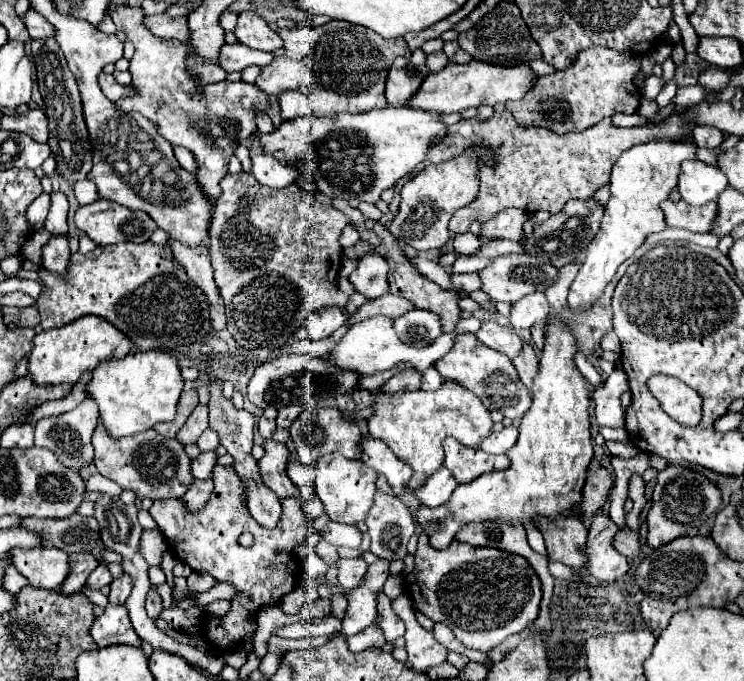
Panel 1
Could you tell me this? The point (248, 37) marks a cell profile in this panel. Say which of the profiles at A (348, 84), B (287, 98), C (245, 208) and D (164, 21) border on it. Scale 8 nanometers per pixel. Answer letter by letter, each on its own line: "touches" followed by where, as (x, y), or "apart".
A: touches (279, 37)
B: apart
C: apart
D: apart

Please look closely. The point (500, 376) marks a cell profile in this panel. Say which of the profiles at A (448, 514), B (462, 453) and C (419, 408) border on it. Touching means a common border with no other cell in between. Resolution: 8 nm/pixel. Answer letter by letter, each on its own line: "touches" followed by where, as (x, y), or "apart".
A: touches (529, 408)
B: apart
C: touches (470, 390)

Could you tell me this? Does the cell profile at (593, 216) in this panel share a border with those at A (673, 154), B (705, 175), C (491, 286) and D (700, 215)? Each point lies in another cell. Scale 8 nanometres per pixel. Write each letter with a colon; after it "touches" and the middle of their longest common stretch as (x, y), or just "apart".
A: touches (597, 230)
B: apart
C: touches (540, 261)
D: apart

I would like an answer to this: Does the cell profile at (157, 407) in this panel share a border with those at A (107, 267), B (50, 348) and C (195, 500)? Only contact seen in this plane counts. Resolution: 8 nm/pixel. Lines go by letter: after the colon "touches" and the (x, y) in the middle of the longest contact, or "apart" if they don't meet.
A: touches (164, 350)
B: touches (110, 357)
C: apart

